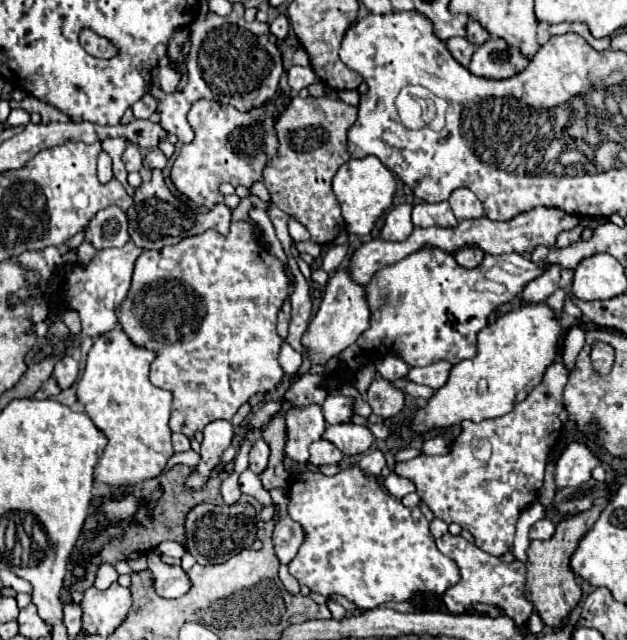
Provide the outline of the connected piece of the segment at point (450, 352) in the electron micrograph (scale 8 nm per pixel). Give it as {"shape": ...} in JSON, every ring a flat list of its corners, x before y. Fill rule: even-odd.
{"shape":[[425,245,425,249,419,249,417,253,411,253,409,257,387,265,385,269,377,271,377,277,373,283,365,287,365,297,367,305,371,309,371,327,355,341,355,345,347,347,339,357,331,359,325,365,325,371,319,375,305,373,301,375,291,389,283,395,279,401,269,401,255,409,247,423,249,431,245,433,245,439,241,443,239,455,235,457,235,467,231,477,223,481,221,495,227,505,233,505,239,501,241,491,237,477,241,471,249,467,249,449,253,447,253,441,257,439,257,433,261,433,269,421,277,413,285,413,283,405,287,403,289,407,305,407,305,405,323,405,325,397,331,393,345,393,345,397,357,397,357,415,369,417,371,407,363,399,363,395,355,389,353,383,345,383,337,387,335,391,329,391,323,387,323,381,329,375,353,375,355,367,361,367,373,359,373,355,383,355,383,345,387,351,399,355,409,367,417,365,431,365,435,361,449,361,449,363,459,363,463,359,473,359,477,353,477,333,487,325,489,315,501,305,511,301,515,295,521,293,521,289,539,277,541,271,533,261,517,255,517,253,507,253,507,255,485,255,481,265,477,269,461,269,457,265,455,257,451,253,445,253,441,249,433,249],[503,261,507,261,507,271,503,267]]}

